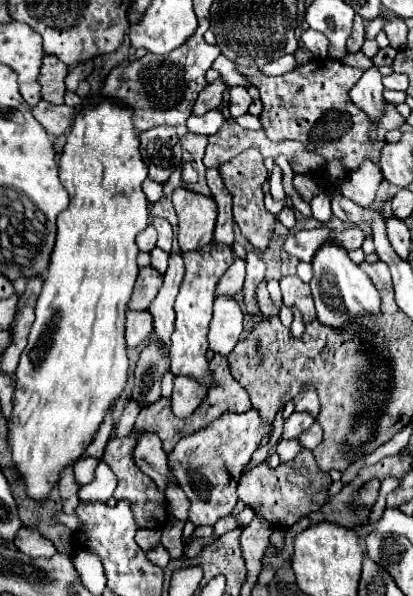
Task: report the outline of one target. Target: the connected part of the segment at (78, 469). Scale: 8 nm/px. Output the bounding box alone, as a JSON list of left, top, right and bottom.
[74,457,98,485]

